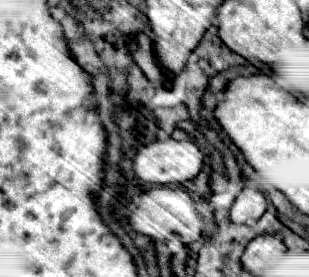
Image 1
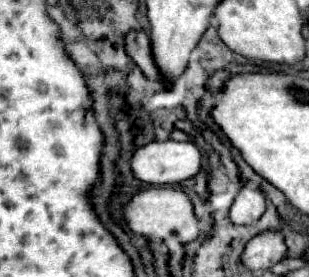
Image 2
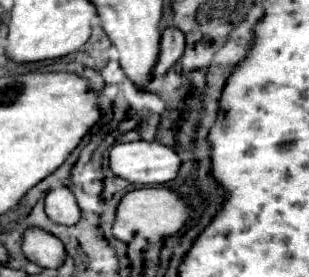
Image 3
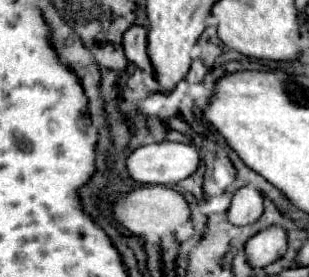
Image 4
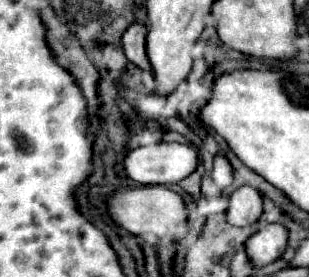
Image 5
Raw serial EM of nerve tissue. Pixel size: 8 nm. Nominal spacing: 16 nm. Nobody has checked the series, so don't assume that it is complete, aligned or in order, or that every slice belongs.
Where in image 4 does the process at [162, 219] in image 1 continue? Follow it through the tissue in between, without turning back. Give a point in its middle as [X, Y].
[163, 212]

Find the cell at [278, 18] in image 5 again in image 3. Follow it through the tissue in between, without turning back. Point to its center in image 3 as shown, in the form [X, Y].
[48, 21]

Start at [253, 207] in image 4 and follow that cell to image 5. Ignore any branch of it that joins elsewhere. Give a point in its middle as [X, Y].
[246, 208]

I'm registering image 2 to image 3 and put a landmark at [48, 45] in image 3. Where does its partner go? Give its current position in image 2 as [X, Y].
[260, 45]

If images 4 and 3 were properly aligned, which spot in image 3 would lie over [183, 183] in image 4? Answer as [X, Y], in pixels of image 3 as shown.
[125, 183]

